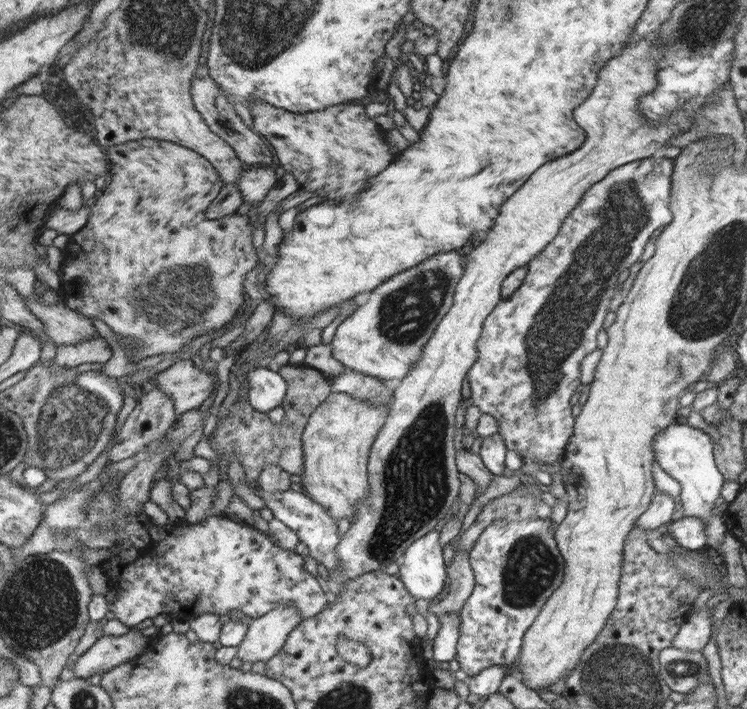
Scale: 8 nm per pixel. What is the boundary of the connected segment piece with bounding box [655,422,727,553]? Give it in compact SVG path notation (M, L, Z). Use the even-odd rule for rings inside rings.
M677 422L660 431L655 438L656 460L659 461L662 471L665 471L672 479L681 485L678 507L684 509L683 516L700 518L707 523L707 536L709 547L714 553L725 538L727 531L724 520L720 516L714 516L714 503L721 496L725 481L716 466L713 456L713 439L700 429L691 427L683 422Z

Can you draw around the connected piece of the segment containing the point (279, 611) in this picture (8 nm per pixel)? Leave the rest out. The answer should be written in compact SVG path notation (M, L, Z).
M281 606L253 619L236 650L236 657L252 664L274 658L287 644L291 631L303 622L300 613L293 606Z

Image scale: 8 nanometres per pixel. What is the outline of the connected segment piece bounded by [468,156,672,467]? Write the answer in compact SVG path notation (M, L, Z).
M652 156L623 164L615 168L614 171L611 171L599 183L596 183L596 188L592 188L592 192L588 192L588 196L584 196L584 204L580 204L580 208L575 208L576 212L572 211L572 219L568 218L568 224L564 224L564 236L560 236L560 240L556 240L556 244L552 244L552 248L548 248L548 252L544 252L544 256L536 256L536 260L532 260L532 264L527 265L527 276L522 281L522 284L509 297L501 300L483 324L483 334L480 336L478 342L478 360L476 360L476 363L468 372L470 396L472 397L474 406L478 406L482 413L490 415L498 421L498 433L504 439L506 448L515 450L527 467L539 466L539 461L549 464L556 462L556 458L562 454L564 446L569 443L568 440L571 440L570 436L573 435L572 432L575 432L570 398L572 398L574 390L580 386L580 364L582 364L584 356L590 354L590 352L582 352L582 350L597 349L596 336L590 336L590 334L598 334L602 330L602 324L604 324L602 318L606 318L606 314L610 310L610 302L612 302L612 296L616 294L616 284L618 284L620 274L639 262L639 258L642 256L642 252L644 252L644 246L646 246L646 240L650 238L650 234L656 228L670 223L668 212L666 212L666 208L668 208L668 194L670 194L670 174L672 174L672 162L670 162L670 159Z

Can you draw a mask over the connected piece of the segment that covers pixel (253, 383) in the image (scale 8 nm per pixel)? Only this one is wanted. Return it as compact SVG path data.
M249 367L248 382L248 400L257 411L268 413L272 408L278 408L286 399L288 383L278 371L272 372L266 370L266 367Z

